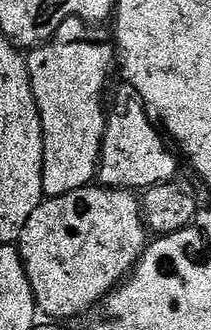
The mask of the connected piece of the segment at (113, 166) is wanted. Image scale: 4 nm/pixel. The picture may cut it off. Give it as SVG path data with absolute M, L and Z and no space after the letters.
M129 96L116 98L114 113L112 109L109 114L106 134L102 140L102 159L98 163L97 180L107 189L145 191L163 181L174 181L178 161L170 154L171 146L162 142L163 134L156 128L146 106L137 96Z

